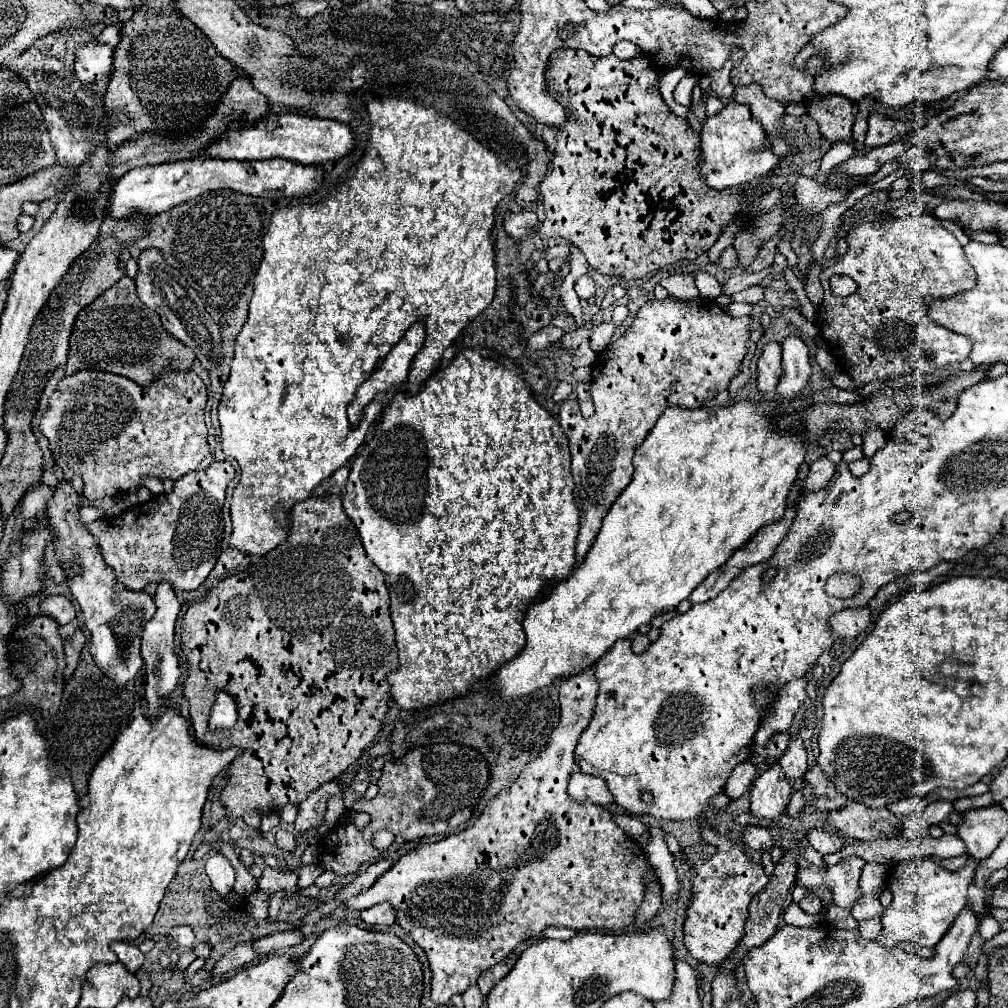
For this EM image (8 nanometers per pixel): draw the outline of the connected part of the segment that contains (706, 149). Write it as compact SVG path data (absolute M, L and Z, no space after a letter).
M734 100L714 114L706 116L700 130L700 150L702 150L702 180L708 188L722 190L738 184L752 182L778 166L778 158L768 150L768 138L764 128L752 120L750 108Z

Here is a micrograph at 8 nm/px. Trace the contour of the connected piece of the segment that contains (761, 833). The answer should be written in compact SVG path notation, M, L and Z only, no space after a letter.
M746 826L742 830L742 844L750 850L760 850L760 852L766 852L774 846L770 832L766 828L756 828L756 826Z

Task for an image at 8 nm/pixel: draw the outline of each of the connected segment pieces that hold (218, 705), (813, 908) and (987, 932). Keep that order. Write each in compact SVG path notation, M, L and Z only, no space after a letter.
M218 690L216 692L216 702L210 710L210 718L208 718L208 730L222 730L222 728L232 728L238 720L236 716L236 700L224 692Z
M815 894L804 896L804 898L798 902L798 906L800 906L806 914L818 914L818 912L822 910L821 899Z
M986 916L984 922L982 922L982 926L980 926L980 936L982 936L984 940L990 940L990 938L996 936L998 932L1000 932L998 922L996 922L992 916Z

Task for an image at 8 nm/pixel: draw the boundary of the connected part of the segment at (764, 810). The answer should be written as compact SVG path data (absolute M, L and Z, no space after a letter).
M774 762L762 776L756 778L750 792L750 814L756 818L778 818L790 802L790 784L782 776L782 768Z

